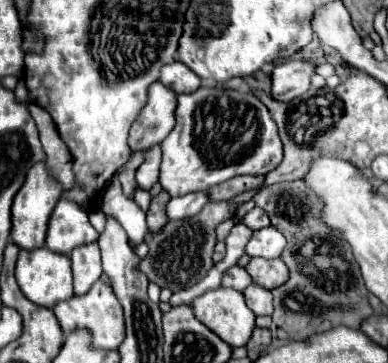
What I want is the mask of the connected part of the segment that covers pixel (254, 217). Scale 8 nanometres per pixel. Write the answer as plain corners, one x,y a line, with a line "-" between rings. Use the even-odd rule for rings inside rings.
254,206
250,212
246,212
246,216
242,218
242,222
244,222
250,230
260,230
260,228
264,228
264,226
270,226
268,216
266,216
264,210
258,208
258,206

